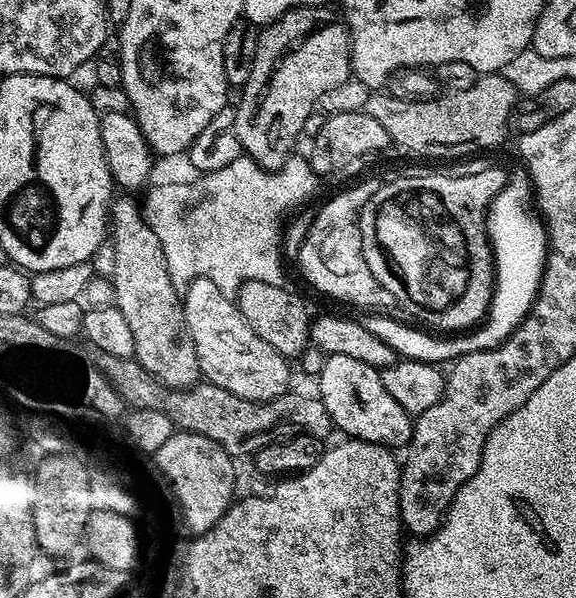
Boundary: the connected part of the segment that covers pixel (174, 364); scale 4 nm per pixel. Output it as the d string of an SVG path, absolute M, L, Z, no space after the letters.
M129 194L115 198L110 205L108 227L112 232L112 250L114 252L114 299L113 306L124 313L124 321L132 328L132 341L136 341L134 358L140 365L158 379L164 381L169 387L193 387L203 378L200 361L196 357L196 345L192 341L192 333L188 333L188 325L182 308L183 296L180 288L174 284L168 273L168 261L164 257L164 245L160 245L160 237L152 233L150 224L144 214L143 208L134 199L129 199Z

